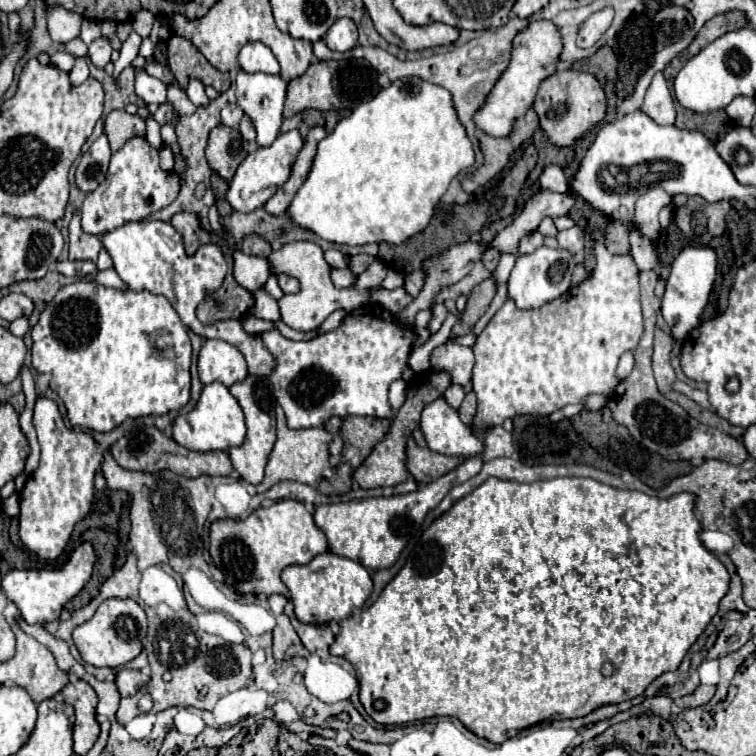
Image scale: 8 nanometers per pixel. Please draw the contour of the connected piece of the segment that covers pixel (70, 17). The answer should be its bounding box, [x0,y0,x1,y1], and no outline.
[44,2,82,44]

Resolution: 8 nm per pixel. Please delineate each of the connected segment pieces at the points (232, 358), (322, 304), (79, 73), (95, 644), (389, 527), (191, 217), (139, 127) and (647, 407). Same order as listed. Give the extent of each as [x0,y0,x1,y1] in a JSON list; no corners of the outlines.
[[198,340,248,386],[268,242,386,332],[70,56,90,84],[72,598,146,668],[314,456,482,570],[170,212,216,254],[104,110,144,152],[608,272,748,464]]

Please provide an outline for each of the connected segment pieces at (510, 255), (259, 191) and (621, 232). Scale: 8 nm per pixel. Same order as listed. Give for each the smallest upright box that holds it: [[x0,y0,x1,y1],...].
[[492,252,518,284],[226,130,304,212],[606,220,630,254]]

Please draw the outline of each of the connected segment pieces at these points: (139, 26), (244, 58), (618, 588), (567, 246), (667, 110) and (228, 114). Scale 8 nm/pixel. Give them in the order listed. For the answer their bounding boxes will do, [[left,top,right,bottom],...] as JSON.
[[132,10,156,38],[238,42,280,74],[330,476,730,744],[556,226,584,254],[640,72,676,124],[222,104,244,128]]

